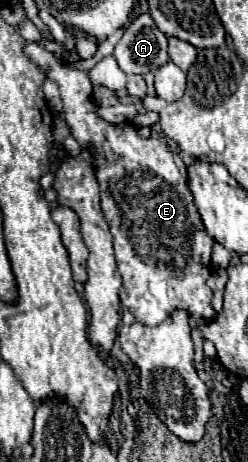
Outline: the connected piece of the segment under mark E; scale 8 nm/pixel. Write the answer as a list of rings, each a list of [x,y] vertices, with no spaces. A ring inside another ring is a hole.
[[[25,41],[23,51],[47,79],[59,85],[63,115],[71,135],[81,147],[91,149],[95,155],[101,207],[113,235],[117,267],[123,277],[119,291],[121,305],[133,313],[135,321],[149,327],[165,321],[175,309],[183,309],[199,319],[217,317],[217,311],[211,307],[213,291],[207,285],[213,239],[205,233],[187,177],[175,165],[167,143],[159,137],[139,137],[133,123],[113,125],[101,119],[85,71],[69,67],[59,55],[35,41]]]

